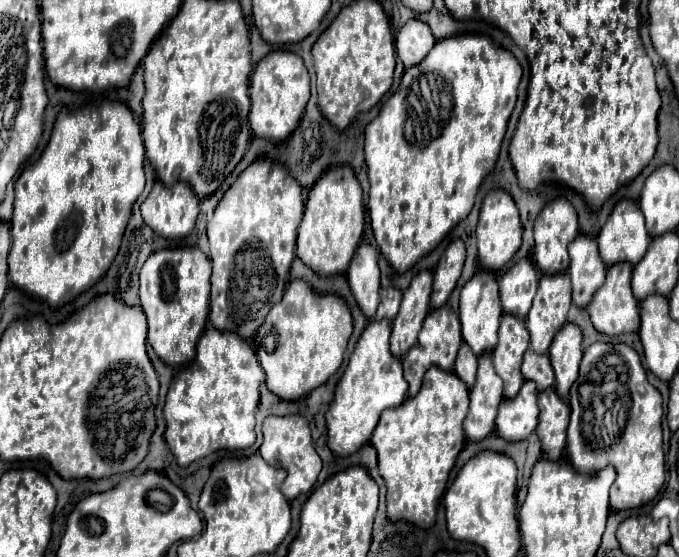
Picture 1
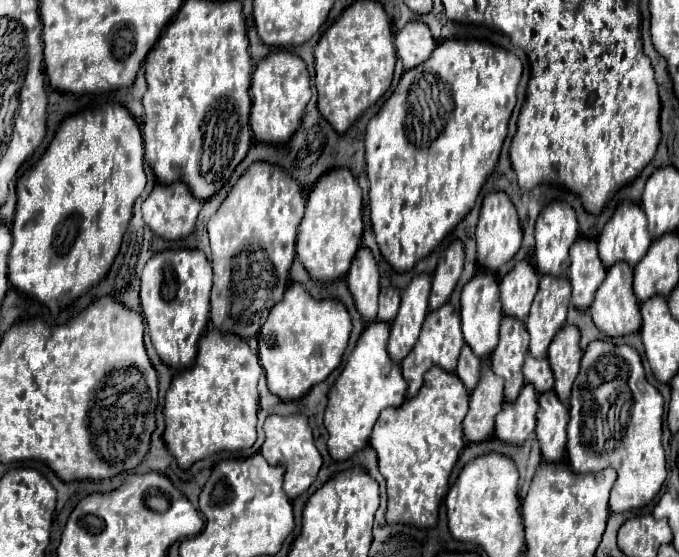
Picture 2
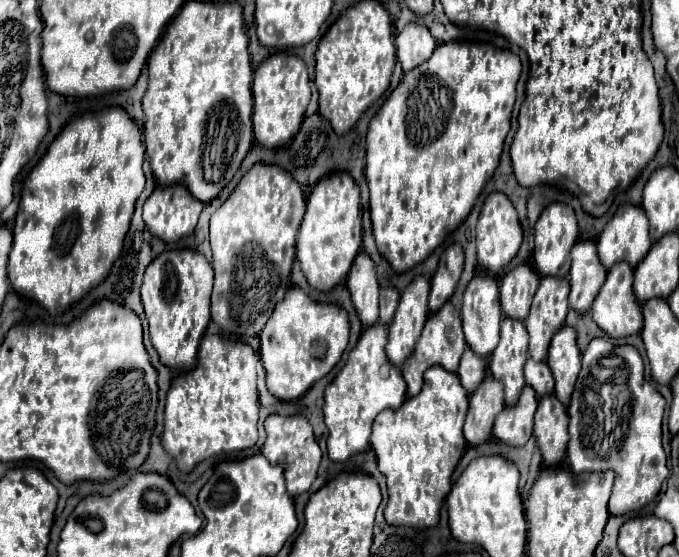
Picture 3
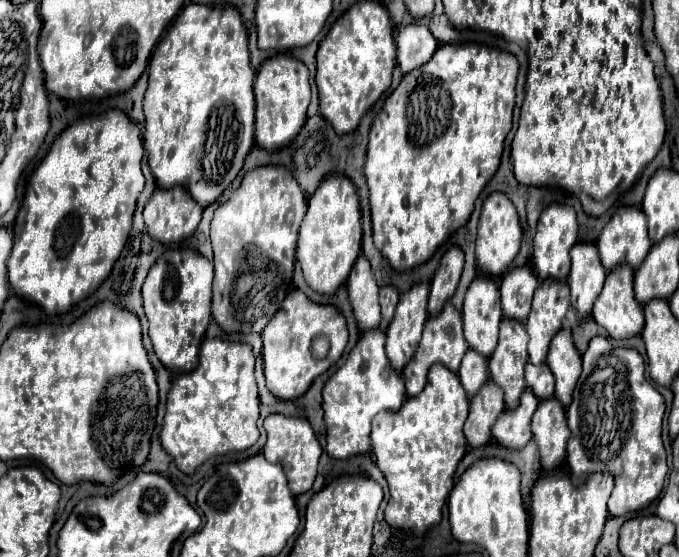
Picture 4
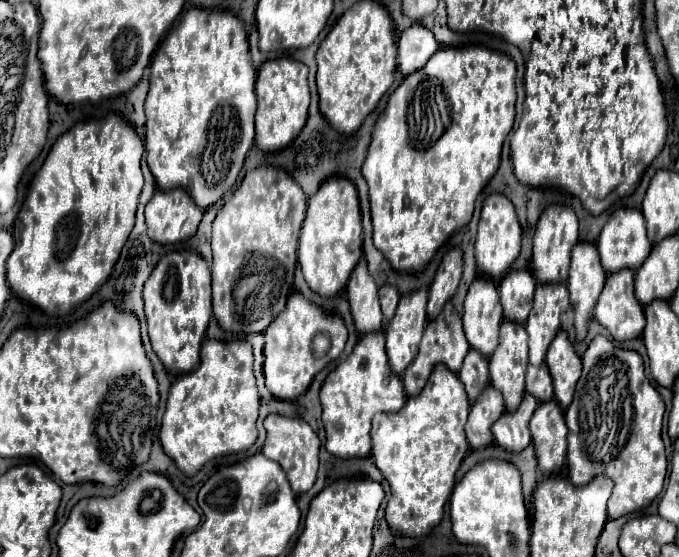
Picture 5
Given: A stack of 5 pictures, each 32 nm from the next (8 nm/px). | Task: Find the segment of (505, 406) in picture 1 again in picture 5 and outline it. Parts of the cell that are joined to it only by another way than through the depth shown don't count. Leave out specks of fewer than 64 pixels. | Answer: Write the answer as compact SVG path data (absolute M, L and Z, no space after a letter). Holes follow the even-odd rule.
M526 392L522 398L522 404L518 406L516 412L504 412L504 416L500 416L500 420L496 420L496 424L492 426L494 440L506 450L512 450L512 452L524 450L532 442L528 422L532 418L536 406L538 406L538 400L528 396L528 392Z

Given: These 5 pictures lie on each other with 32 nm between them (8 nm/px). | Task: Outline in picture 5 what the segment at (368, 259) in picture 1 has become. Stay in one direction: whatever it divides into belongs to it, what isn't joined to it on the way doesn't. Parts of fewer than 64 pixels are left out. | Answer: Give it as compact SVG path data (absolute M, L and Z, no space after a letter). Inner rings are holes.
M360 260L356 272L352 272L352 280L348 282L346 296L352 308L354 324L360 334L380 332L382 330L382 312L378 302L378 286L374 284L366 260Z

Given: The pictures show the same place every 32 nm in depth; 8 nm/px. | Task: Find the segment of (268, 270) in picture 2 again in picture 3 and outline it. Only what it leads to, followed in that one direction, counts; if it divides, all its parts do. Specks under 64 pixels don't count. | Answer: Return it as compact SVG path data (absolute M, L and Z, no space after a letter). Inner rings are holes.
M254 164L232 190L228 200L210 218L210 246L214 266L214 290L212 290L212 320L214 324L230 334L256 336L274 306L284 298L290 284L290 268L294 262L296 232L306 210L306 198L296 180L280 166Z

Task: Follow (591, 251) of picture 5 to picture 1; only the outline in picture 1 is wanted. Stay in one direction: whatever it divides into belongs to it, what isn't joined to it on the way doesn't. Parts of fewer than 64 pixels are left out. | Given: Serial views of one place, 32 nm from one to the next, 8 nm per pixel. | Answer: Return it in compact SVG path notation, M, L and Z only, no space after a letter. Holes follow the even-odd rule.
M576 236L576 240L570 244L570 278L572 278L572 302L576 306L586 308L600 288L604 284L606 276L606 264L600 260L596 238L592 236Z

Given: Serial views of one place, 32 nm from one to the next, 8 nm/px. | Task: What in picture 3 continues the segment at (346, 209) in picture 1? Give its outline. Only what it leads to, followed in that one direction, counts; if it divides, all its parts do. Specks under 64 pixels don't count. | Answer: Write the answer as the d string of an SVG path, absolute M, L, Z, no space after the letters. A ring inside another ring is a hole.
M334 172L316 184L308 196L306 214L298 230L296 258L312 284L318 290L330 290L346 280L348 270L362 248L362 220L360 220L360 188L348 172Z

